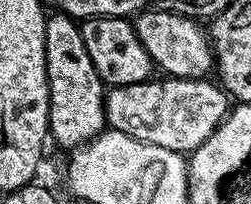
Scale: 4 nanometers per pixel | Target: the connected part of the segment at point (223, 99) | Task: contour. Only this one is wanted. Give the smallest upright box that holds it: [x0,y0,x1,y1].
[105,78,230,154]

